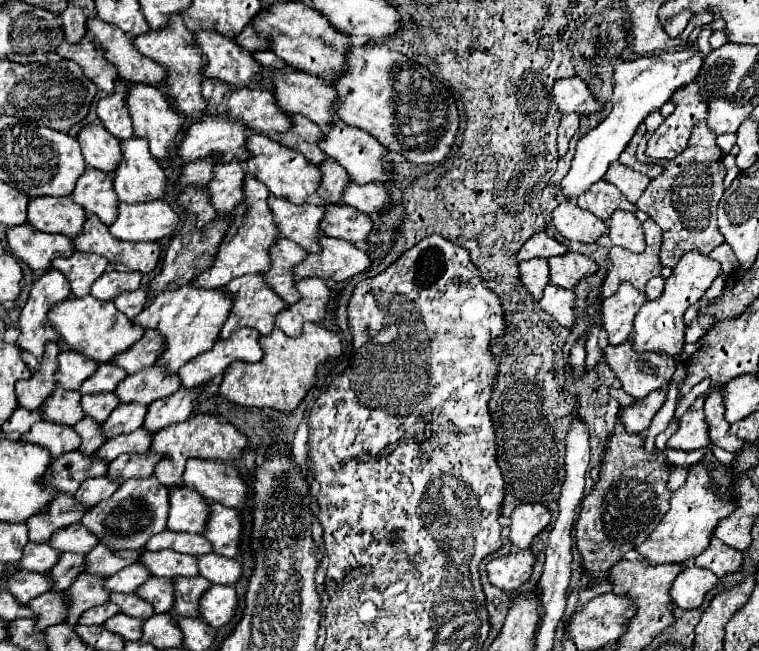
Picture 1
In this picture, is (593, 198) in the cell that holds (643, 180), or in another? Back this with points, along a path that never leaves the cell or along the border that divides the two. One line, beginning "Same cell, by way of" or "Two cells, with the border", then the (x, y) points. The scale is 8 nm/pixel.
Two cells, with the border (604, 178), (608, 183), (615, 185), (630, 203), (636, 204)

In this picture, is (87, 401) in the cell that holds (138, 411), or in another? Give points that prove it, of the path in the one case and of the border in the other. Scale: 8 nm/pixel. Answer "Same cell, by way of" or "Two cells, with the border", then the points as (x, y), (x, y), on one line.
Two cells, with the border (100, 424), (104, 424), (104, 421), (111, 415), (111, 412), (115, 410), (116, 407), (119, 407), (121, 404)

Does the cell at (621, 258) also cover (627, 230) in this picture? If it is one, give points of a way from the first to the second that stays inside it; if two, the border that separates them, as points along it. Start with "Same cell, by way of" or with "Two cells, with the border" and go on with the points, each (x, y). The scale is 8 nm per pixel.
Two cells, with the border (613, 246), (623, 247), (634, 253), (642, 253), (646, 248), (642, 223)

